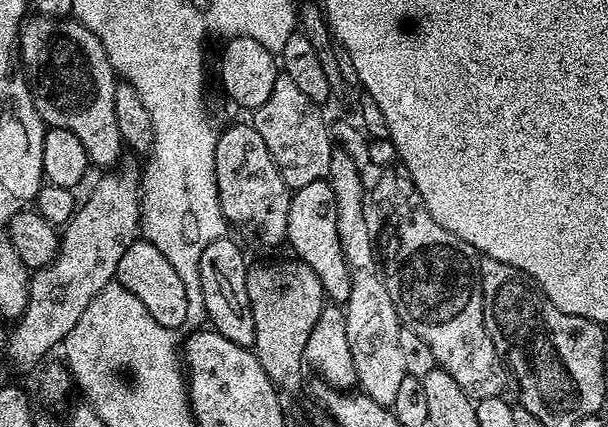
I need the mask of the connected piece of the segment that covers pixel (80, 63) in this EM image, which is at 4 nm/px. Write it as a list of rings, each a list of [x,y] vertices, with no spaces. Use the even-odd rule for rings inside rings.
[[[32,17],[25,22],[20,32],[20,62],[28,77],[28,86],[32,89],[32,100],[38,113],[48,127],[70,129],[82,147],[86,149],[89,164],[96,163],[100,169],[108,169],[121,162],[122,144],[118,133],[118,117],[114,113],[114,89],[118,82],[116,70],[110,65],[102,41],[90,29],[86,29],[75,18],[46,19]]]

